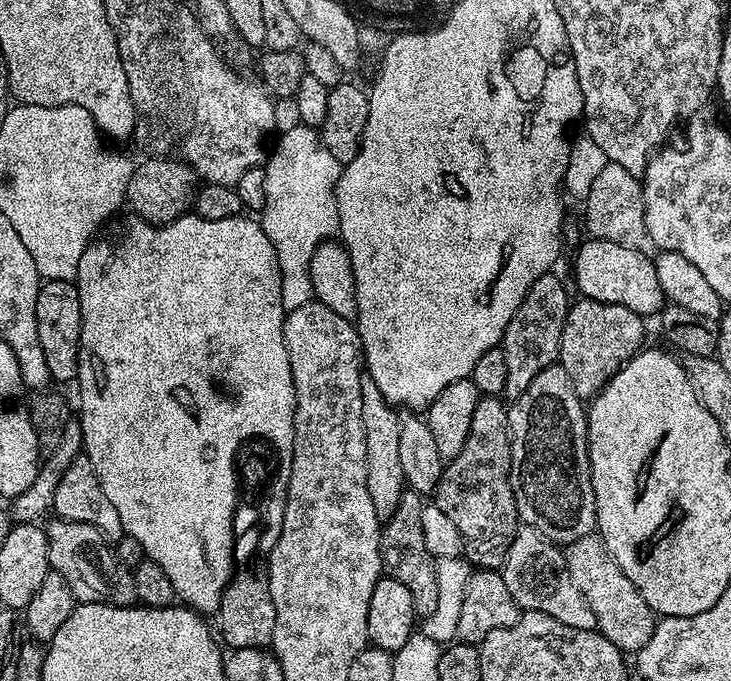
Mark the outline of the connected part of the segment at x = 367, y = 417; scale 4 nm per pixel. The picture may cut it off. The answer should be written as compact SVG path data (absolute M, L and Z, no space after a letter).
M365 374L362 378L362 434L366 434L366 486L370 490L370 502L374 502L374 510L381 522L389 520L406 491L402 462L399 456L398 430L400 429L400 412L382 398L382 390Z

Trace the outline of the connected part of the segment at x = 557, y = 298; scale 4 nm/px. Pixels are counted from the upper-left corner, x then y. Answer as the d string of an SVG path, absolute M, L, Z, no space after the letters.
M556 274L538 278L534 286L526 290L526 298L522 298L522 306L514 310L514 318L510 318L510 326L506 326L502 341L506 354L506 386L502 393L505 401L517 400L526 394L526 386L530 386L530 382L534 382L534 378L538 378L546 366L559 361L562 326L566 322L569 307L570 295Z

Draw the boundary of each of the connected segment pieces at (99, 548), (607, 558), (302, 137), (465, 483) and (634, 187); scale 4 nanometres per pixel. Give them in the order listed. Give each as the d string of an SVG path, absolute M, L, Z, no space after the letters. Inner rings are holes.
M59 518L49 519L48 522L44 533L48 539L49 569L66 579L77 603L131 607L137 601L131 569L117 559L113 545L97 528L86 522Z
M589 534L570 542L563 549L563 556L566 558L566 570L570 570L570 582L578 586L578 594L586 598L586 606L594 610L596 628L621 653L639 652L650 640L650 634L654 634L657 613L653 612L646 598L638 594L638 586L622 574L618 562L614 562L612 555L604 549L599 535Z
M302 123L292 130L279 133L275 140L263 165L266 174L266 206L259 213L258 223L266 238L270 238L274 254L278 254L278 266L282 274L282 306L285 313L290 313L298 310L298 306L313 303L310 258L314 258L320 244L337 235L340 223L336 183L342 165L338 158L334 158L334 154L330 154L330 150L326 150L320 141L319 131Z
M500 396L480 397L478 406L474 406L474 416L470 418L470 434L466 434L466 446L462 446L462 451L458 454L458 458L445 463L444 473L434 493L434 503L440 507L442 514L446 514L446 518L450 518L450 522L454 522L454 526L458 526L458 534L462 534L462 542L464 543L462 555L464 559L480 570L503 569L508 547L514 542L517 529L522 524L520 515L516 509L516 499L514 498L514 490L512 489L512 439L508 433L508 409L509 405Z
M617 164L602 166L590 194L582 201L584 224L588 227L587 235L593 240L618 242L627 248L640 248L645 243L646 206L644 205L644 185L641 177L622 170ZM643 242L643 243L642 243Z

